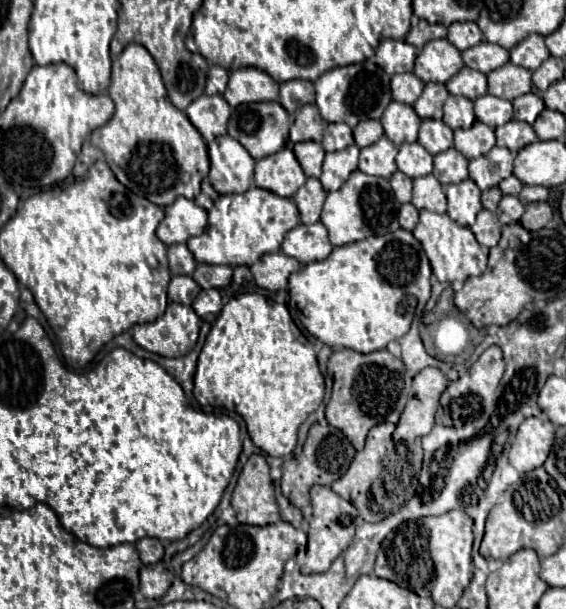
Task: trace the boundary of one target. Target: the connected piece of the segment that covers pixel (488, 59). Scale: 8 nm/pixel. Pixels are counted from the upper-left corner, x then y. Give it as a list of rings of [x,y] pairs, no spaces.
[[[482,41],[476,47],[466,49],[462,53],[462,59],[464,59],[464,65],[468,65],[470,69],[476,69],[476,71],[488,75],[490,71],[506,65],[510,55],[508,55],[508,51],[504,47],[492,45],[488,41]]]

